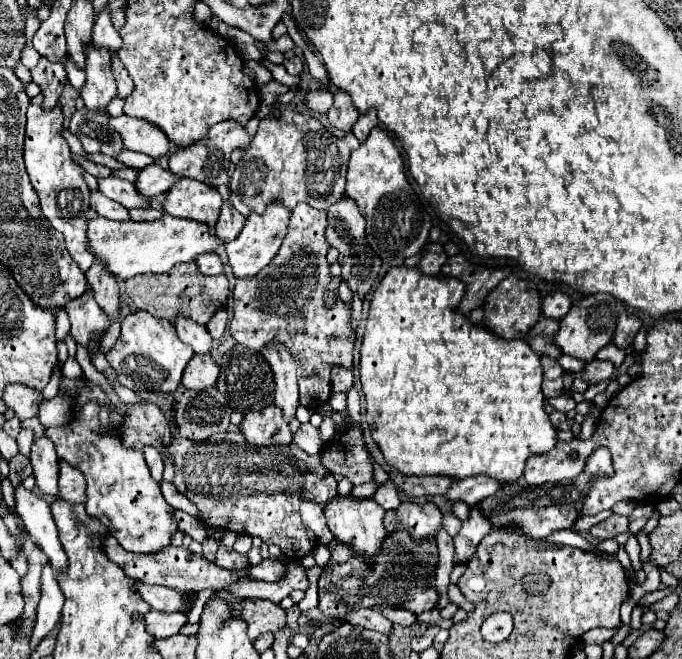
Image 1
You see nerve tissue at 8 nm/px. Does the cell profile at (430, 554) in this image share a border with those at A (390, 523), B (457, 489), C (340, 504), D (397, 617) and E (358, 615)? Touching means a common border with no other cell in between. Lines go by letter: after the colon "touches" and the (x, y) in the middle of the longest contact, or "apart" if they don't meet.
A: touches (411, 535)
B: apart
C: touches (380, 546)
D: touches (401, 608)
E: touches (360, 607)

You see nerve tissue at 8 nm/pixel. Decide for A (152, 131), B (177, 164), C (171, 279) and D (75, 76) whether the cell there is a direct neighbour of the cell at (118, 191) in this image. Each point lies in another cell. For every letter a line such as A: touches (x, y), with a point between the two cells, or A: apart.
A: apart
B: apart
C: apart
D: apart

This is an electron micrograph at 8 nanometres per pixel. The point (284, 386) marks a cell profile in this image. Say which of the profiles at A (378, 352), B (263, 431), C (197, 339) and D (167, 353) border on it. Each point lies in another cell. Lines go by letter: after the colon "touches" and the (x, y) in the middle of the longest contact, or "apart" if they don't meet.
A: apart
B: touches (282, 412)
C: apart
D: apart

